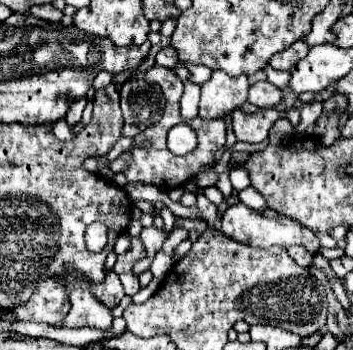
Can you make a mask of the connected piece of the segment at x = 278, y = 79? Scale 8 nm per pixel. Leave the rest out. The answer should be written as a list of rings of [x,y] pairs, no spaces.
[[[268,65],[264,71],[266,71],[266,75],[268,75],[268,81],[270,81],[270,83],[274,83],[274,85],[276,85],[276,87],[280,87],[280,89],[282,89],[282,87],[286,87],[288,77],[290,77],[290,75],[288,75],[288,71],[276,71],[276,69],[272,69],[270,65]]]

